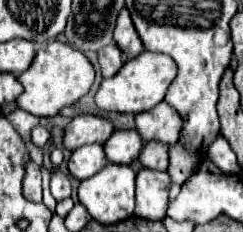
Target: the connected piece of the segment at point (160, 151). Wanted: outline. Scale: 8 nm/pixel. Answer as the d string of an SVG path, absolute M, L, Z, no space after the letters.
M148 141L140 153L140 165L148 169L160 169L166 171L168 167L168 145L160 141Z

